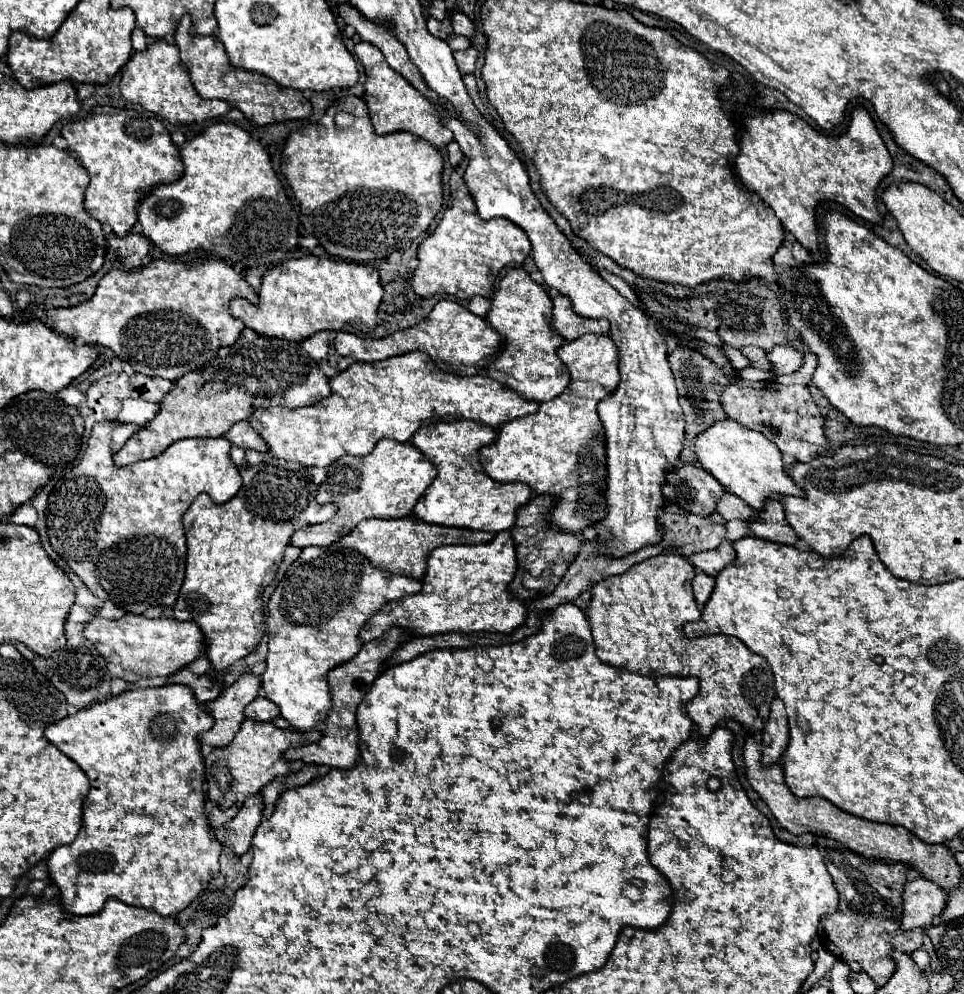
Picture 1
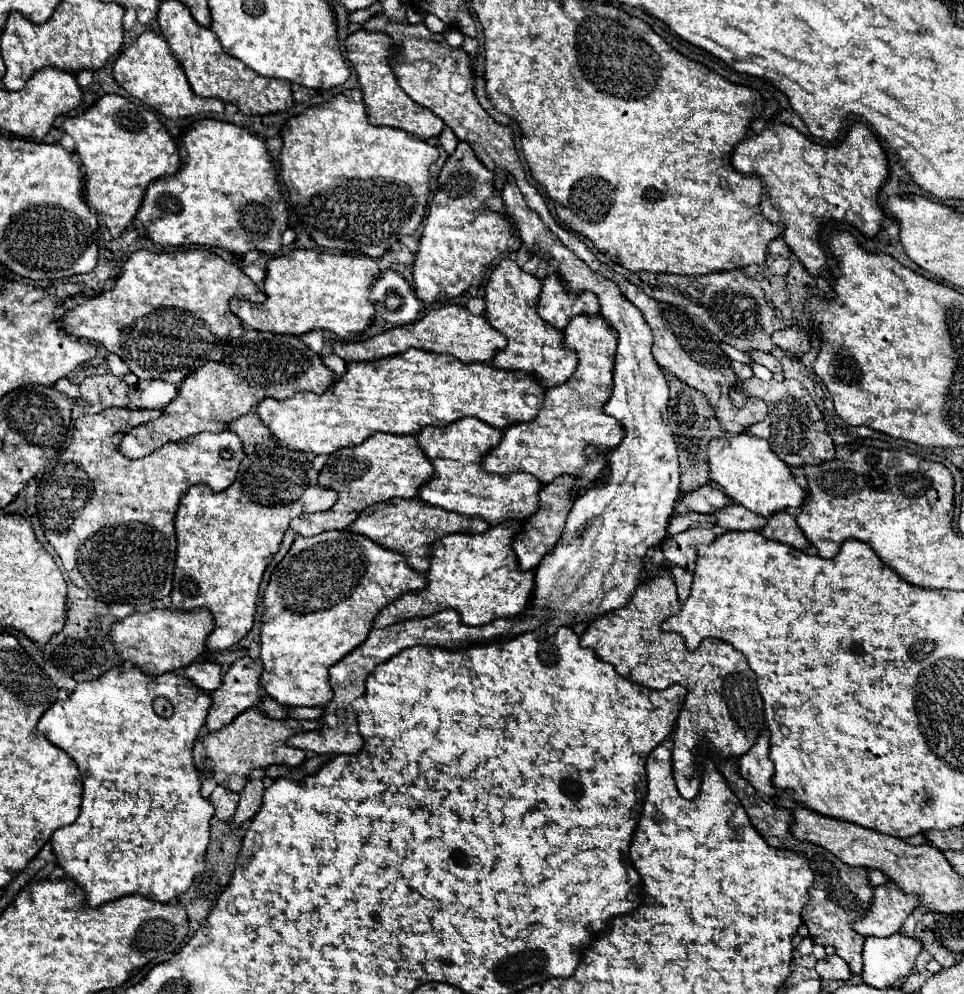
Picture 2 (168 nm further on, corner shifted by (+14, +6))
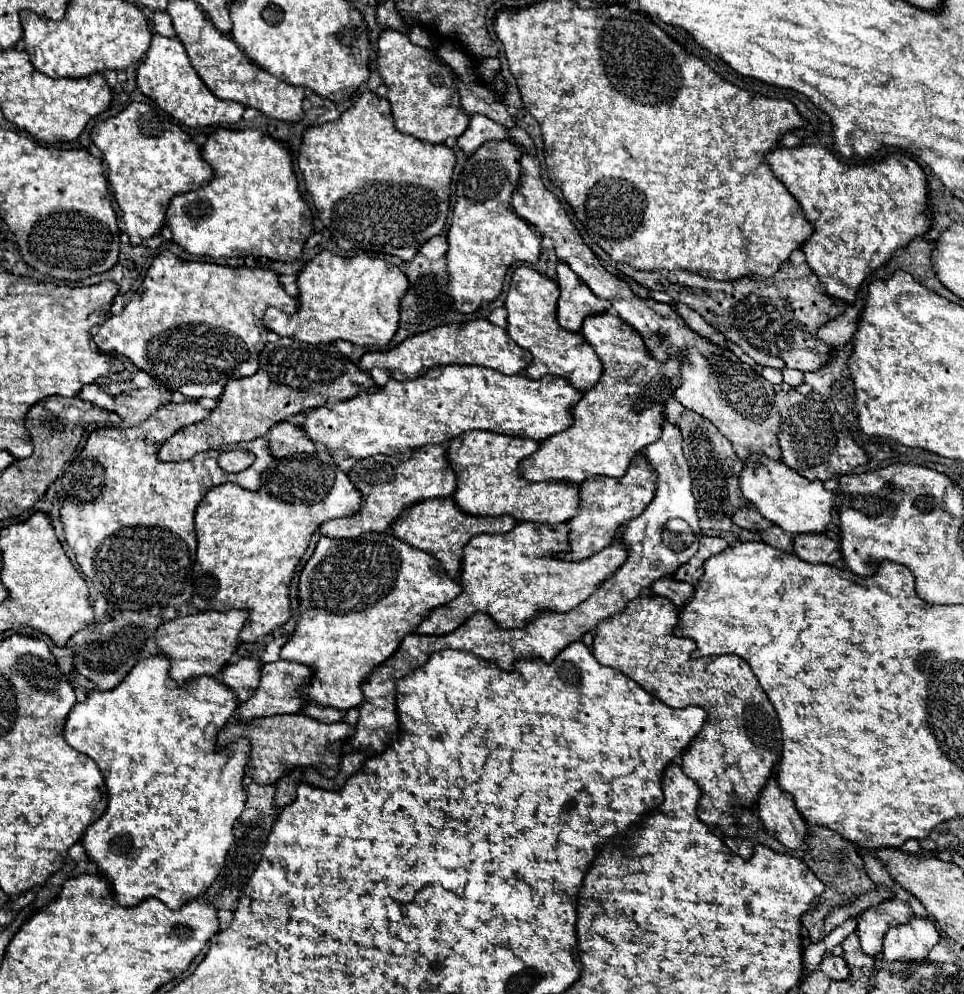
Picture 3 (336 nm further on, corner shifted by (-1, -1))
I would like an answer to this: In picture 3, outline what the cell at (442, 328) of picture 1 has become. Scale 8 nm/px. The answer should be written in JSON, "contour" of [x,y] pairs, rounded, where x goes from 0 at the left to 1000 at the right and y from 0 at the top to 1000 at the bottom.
{"contour":[[[495,320],[480,326],[464,326],[453,328],[449,332],[443,332],[439,336],[430,336],[426,340],[420,340],[414,348],[406,350],[404,354],[379,354],[372,362],[372,370],[379,374],[385,372],[385,368],[397,370],[406,376],[410,382],[428,382],[443,374],[449,368],[464,368],[464,366],[495,366],[505,368],[511,372],[518,372],[522,376],[536,376],[551,364],[551,356],[543,350],[538,350],[526,336],[524,330],[509,326],[507,322]]]}

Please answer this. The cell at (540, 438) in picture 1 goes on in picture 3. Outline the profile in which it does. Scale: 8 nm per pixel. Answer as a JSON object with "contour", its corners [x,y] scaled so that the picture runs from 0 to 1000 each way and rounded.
{"contour":[[[630,314],[609,318],[609,322],[605,322],[603,334],[619,354],[626,366],[626,378],[613,392],[607,394],[607,398],[599,406],[592,408],[590,412],[594,421],[592,429],[576,439],[561,443],[559,451],[551,459],[538,465],[538,475],[549,485],[584,483],[592,487],[603,487],[607,481],[613,481],[619,477],[632,479],[632,481],[644,481],[650,475],[652,465],[659,461],[659,457],[686,439],[690,404],[704,386],[704,362],[692,362],[690,366],[684,366],[673,356],[667,340],[663,338],[663,334],[659,334],[659,330],[655,330],[642,318],[636,318]]]}

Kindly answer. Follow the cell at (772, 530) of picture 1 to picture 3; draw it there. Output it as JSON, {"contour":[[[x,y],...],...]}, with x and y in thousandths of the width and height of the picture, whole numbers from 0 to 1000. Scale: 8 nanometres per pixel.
{"contour":[[[829,537],[823,541],[823,555],[827,561],[843,567],[866,567],[870,557],[868,543],[858,537]]]}

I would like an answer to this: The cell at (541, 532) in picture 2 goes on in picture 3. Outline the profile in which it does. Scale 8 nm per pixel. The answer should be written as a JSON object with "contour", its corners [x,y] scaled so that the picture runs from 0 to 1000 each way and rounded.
{"contour":[[[661,457],[655,471],[650,473],[650,477],[642,483],[615,479],[615,481],[609,481],[607,485],[603,485],[603,489],[601,489],[603,503],[601,503],[599,519],[588,525],[592,553],[588,553],[584,557],[576,557],[576,561],[588,563],[588,565],[599,565],[599,563],[611,561],[617,555],[623,555],[628,549],[634,547],[640,531],[648,529],[652,523],[663,519],[663,515],[667,515],[667,511],[673,507],[677,495],[679,495],[679,477],[667,457]]]}

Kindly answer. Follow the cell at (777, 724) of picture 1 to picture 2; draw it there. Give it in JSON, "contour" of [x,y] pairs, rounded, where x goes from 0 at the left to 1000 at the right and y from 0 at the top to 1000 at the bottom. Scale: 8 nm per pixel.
{"contour":[[[793,735],[793,739],[786,741],[784,749],[768,762],[768,780],[795,804],[803,804],[807,796],[801,790],[801,778],[803,770],[797,764],[797,752],[799,752],[799,737]]]}

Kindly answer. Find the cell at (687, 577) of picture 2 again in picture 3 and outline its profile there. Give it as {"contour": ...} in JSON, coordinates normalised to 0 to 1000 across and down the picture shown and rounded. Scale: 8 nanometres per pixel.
{"contour":[[[688,581],[677,588],[677,596],[684,600],[692,600],[702,612],[709,612],[721,598],[721,590],[704,586],[700,581]]]}

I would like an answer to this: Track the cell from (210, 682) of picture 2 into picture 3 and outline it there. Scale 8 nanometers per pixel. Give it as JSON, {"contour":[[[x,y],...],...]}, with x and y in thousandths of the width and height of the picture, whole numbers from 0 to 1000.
{"contour":[[[250,662],[246,668],[235,668],[229,674],[229,686],[238,690],[248,706],[254,706],[269,688],[269,664]]]}

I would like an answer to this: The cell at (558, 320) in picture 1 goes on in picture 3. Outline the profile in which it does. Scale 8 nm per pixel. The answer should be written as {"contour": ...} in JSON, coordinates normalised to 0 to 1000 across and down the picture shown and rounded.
{"contour":[[[601,284],[592,294],[582,294],[578,308],[578,322],[582,330],[599,334],[603,332],[603,322],[613,316],[626,316],[634,310],[632,302],[623,302],[613,292]]]}

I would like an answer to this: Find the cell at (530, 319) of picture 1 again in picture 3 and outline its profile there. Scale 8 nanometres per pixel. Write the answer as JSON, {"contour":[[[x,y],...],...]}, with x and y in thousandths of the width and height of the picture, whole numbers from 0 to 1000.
{"contour":[[[538,268],[530,278],[530,286],[524,302],[524,310],[528,314],[526,334],[540,350],[549,352],[553,358],[551,366],[545,370],[547,380],[559,382],[567,376],[576,376],[586,380],[601,394],[609,394],[619,386],[626,370],[617,352],[609,346],[605,336],[584,332],[578,326],[578,318],[576,318],[578,300],[580,300],[580,290],[572,280],[559,276],[549,268]]]}

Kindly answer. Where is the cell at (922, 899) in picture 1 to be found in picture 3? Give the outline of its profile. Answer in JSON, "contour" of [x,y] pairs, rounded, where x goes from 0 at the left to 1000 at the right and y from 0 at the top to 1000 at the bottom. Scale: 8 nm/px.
{"contour":[[[924,903],[910,911],[904,911],[893,920],[889,930],[889,942],[893,946],[893,954],[901,962],[912,962],[916,956],[916,942],[924,932],[941,930],[947,924],[947,915],[941,907]]]}

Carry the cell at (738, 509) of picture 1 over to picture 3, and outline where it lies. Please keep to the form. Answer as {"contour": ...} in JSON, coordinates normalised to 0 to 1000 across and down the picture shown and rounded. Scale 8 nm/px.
{"contour":[[[800,529],[800,531],[796,531],[796,535],[787,535],[787,537],[789,537],[791,545],[796,545],[812,555],[823,555],[823,547],[821,547],[823,539],[812,535],[808,529]]]}

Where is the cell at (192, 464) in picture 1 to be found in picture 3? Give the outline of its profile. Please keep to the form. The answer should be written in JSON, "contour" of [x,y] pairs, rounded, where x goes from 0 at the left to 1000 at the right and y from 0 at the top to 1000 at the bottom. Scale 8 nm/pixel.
{"contour":[[[175,404],[155,419],[148,425],[150,429],[142,427],[130,433],[101,431],[94,435],[80,463],[72,467],[70,479],[63,481],[67,501],[61,515],[67,545],[76,553],[86,579],[121,612],[184,612],[196,606],[204,551],[202,531],[198,527],[202,511],[217,491],[231,485],[267,493],[271,475],[283,463],[275,441],[260,445],[265,465],[246,477],[229,473],[225,465],[227,455],[209,455],[192,465],[163,463],[167,443],[173,443],[198,425],[202,427],[202,423],[213,423],[215,416],[217,412],[202,404]]]}

